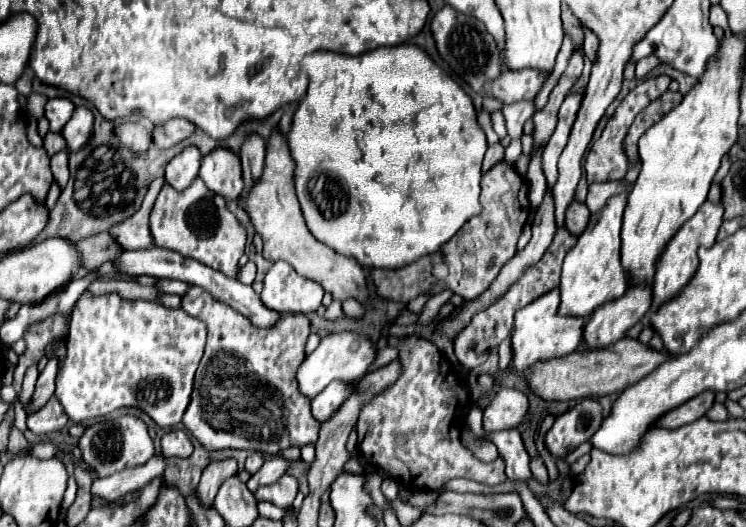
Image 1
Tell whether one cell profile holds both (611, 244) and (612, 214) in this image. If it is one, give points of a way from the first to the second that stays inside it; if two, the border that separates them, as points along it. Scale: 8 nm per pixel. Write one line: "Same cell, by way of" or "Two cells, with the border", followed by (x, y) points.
Same cell, by way of (602, 227)

